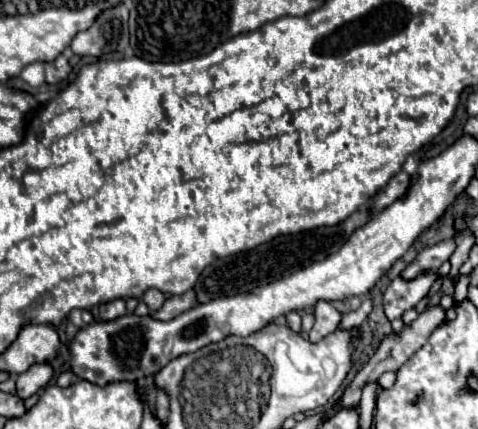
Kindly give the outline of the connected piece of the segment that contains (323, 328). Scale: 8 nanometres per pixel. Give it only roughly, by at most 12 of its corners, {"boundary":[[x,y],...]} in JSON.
{"boundary":[[318,301],[310,341],[318,343],[338,329],[342,313],[332,303]]}

